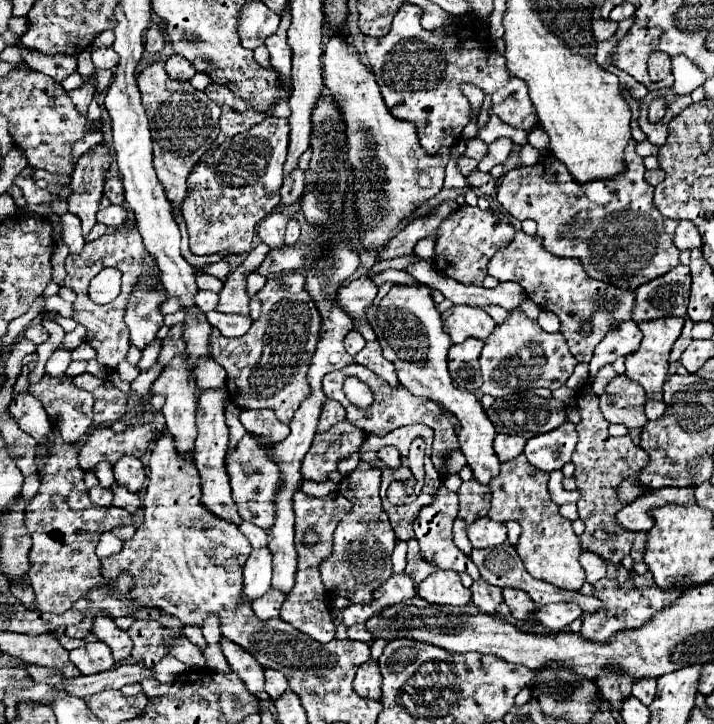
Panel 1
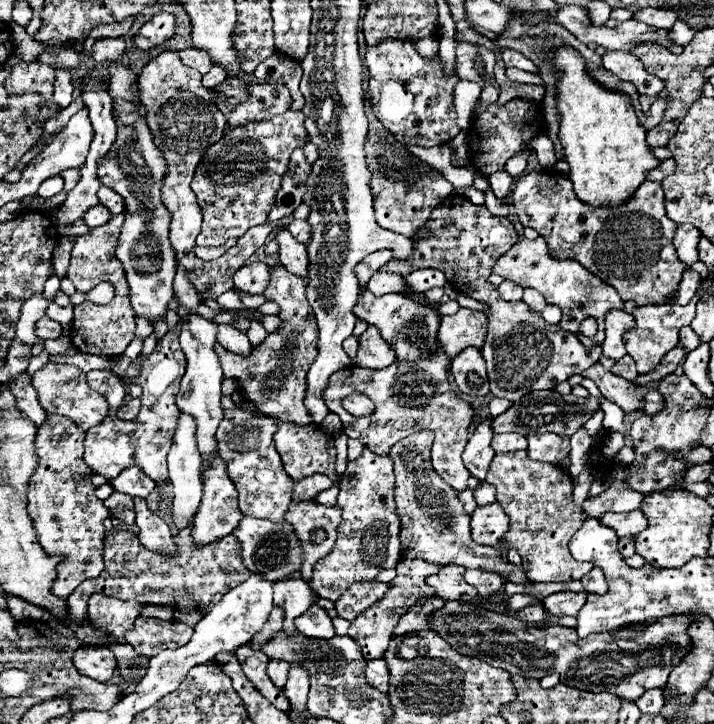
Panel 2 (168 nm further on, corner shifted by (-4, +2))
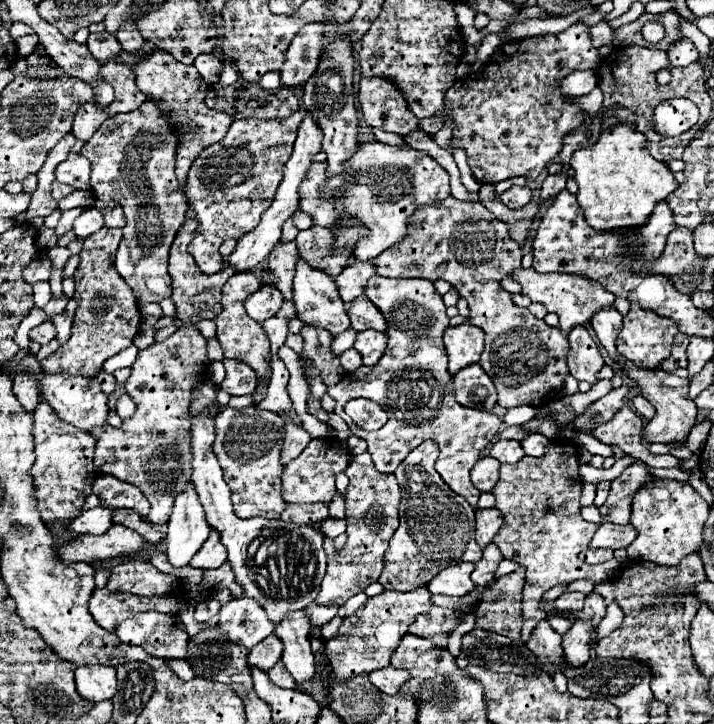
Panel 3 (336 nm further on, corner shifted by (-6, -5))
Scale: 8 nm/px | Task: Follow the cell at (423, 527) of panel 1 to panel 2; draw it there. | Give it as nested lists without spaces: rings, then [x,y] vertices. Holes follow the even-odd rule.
[[[400,561],[396,565],[396,571],[398,575],[390,581],[390,589],[386,591],[386,595],[374,603],[372,607],[368,607],[364,613],[360,613],[352,623],[350,623],[350,629],[348,629],[348,637],[352,637],[358,645],[360,645],[360,651],[364,655],[366,661],[372,661],[372,659],[382,659],[386,649],[388,649],[388,643],[394,635],[394,629],[400,621],[400,617],[412,607],[412,605],[418,605],[418,603],[426,603],[428,599],[432,599],[436,593],[432,587],[426,585],[426,577],[432,575],[432,573],[438,573],[440,571],[440,565],[428,565],[426,561]]]

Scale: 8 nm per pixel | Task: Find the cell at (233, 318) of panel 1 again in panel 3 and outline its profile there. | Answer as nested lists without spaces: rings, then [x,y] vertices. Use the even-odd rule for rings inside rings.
[[[226,358],[222,362],[226,366],[226,380],[220,384],[224,392],[228,392],[230,396],[244,396],[256,388],[258,378],[254,376],[254,370],[248,364]]]

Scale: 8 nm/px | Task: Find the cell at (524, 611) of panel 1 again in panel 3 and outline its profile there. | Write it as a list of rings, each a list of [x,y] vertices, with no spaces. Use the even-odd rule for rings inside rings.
[[[540,620],[538,628],[534,628],[532,636],[528,638],[526,646],[538,656],[542,666],[550,666],[558,660],[562,660],[562,644],[560,644],[562,636],[552,630],[552,626],[548,624],[548,620]]]

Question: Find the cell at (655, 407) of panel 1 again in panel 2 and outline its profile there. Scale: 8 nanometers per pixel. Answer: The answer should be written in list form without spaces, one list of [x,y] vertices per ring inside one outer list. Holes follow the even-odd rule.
[[[650,389],[650,391],[644,393],[644,399],[642,399],[642,411],[644,411],[646,415],[658,413],[662,407],[664,407],[664,397],[662,397],[656,389]]]

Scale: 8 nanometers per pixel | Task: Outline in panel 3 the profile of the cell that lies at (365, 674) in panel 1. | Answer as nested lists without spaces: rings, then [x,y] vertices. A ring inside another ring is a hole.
[[[382,668],[382,670],[374,670],[368,674],[370,682],[384,694],[398,694],[400,686],[410,678],[410,674],[406,670],[400,668]]]

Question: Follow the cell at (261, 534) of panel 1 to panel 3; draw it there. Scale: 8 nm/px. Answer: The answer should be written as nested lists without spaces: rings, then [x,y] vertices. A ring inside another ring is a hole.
[[[206,378],[192,388],[192,480],[196,484],[200,502],[204,506],[208,524],[220,532],[220,540],[228,550],[228,562],[234,568],[238,584],[244,588],[244,596],[258,600],[268,618],[276,624],[286,618],[292,610],[306,608],[314,602],[320,582],[326,572],[326,554],[322,548],[324,534],[312,526],[298,526],[284,520],[268,518],[238,518],[232,510],[230,488],[224,482],[218,458],[212,452],[216,428],[214,428],[214,408],[216,408],[214,380]]]

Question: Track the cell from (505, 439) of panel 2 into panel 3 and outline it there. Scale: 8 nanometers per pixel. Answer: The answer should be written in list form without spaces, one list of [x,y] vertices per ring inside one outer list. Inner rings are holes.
[[[498,440],[498,442],[494,442],[492,448],[490,448],[490,456],[496,458],[498,462],[516,464],[518,460],[522,460],[524,450],[522,450],[520,442],[514,442],[514,440]]]

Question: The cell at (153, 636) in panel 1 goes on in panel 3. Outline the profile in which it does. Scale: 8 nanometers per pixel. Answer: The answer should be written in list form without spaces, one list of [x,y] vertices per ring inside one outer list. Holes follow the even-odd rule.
[[[142,612],[118,624],[116,634],[124,644],[142,646],[156,658],[184,658],[188,652],[188,634],[176,614]]]

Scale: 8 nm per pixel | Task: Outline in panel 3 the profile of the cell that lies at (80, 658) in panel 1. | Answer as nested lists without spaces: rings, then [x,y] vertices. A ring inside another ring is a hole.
[[[94,664],[76,668],[76,690],[84,700],[100,702],[116,694],[116,668]]]

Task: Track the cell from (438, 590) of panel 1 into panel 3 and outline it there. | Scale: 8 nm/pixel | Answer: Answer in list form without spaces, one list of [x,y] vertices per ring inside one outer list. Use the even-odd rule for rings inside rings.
[[[474,564],[448,566],[428,584],[428,590],[432,594],[444,594],[444,596],[466,596],[476,588],[474,582],[470,580],[472,570]]]

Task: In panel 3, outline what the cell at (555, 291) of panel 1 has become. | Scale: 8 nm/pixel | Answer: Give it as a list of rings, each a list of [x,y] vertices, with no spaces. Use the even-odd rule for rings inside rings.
[[[532,266],[530,268],[516,268],[512,272],[514,280],[522,286],[522,294],[530,296],[532,302],[542,302],[548,312],[554,312],[560,316],[560,330],[568,336],[572,328],[590,324],[594,312],[614,306],[616,296],[612,292],[606,292],[606,288],[600,288],[600,284],[594,284],[594,280],[586,280],[586,276],[570,276],[570,274],[540,274]]]

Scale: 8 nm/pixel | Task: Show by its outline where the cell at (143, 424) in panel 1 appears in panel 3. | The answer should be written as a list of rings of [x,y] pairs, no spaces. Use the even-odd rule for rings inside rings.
[[[180,326],[164,342],[154,342],[138,352],[132,374],[126,380],[126,392],[138,406],[136,414],[130,420],[124,420],[124,426],[120,428],[106,425],[90,432],[96,438],[96,472],[138,486],[152,504],[148,520],[154,524],[168,522],[176,494],[180,494],[190,480],[190,438],[180,434],[190,434],[190,390],[198,378],[208,376],[208,364],[206,338],[196,326]]]

